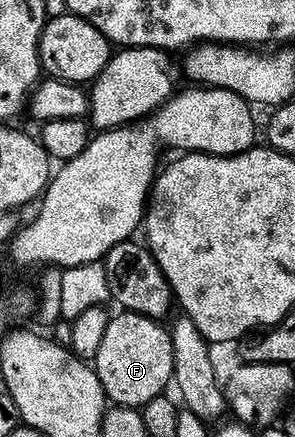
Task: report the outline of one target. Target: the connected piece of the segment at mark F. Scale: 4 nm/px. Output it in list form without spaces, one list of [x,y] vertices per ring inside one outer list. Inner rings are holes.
[[[117,311],[109,319],[106,335],[94,361],[96,377],[105,397],[112,404],[140,408],[150,398],[161,395],[173,379],[174,355],[171,353],[171,334],[159,320],[151,320],[137,312]]]

